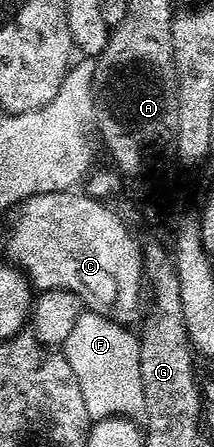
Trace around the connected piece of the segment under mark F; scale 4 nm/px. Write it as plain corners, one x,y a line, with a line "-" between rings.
85,310
71,326
63,345
63,355
71,366
83,394
85,409
93,418
107,416
132,417
133,411
144,406
143,390
140,388
140,350
138,337
133,336
124,324
116,324
99,314

